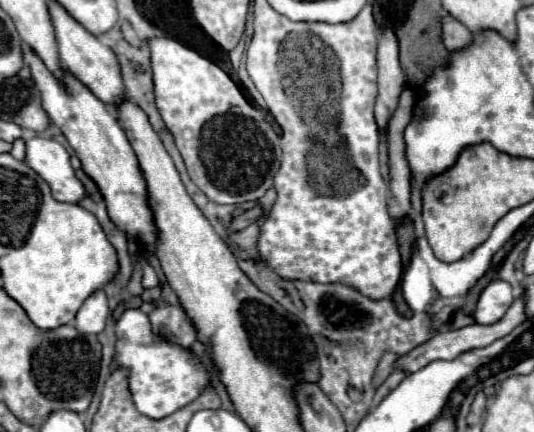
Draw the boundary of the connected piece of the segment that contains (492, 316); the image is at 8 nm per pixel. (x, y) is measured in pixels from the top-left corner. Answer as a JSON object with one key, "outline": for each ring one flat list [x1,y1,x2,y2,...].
{"outline":[[492,280,478,298,474,318,478,324,494,324,506,314,512,302,514,302,512,286,504,280]]}

